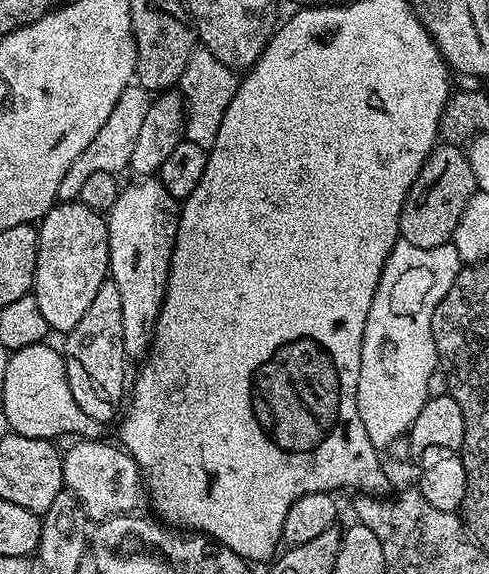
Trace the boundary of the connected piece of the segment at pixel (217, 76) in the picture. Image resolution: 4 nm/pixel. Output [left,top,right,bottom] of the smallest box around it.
[177,49,240,149]

